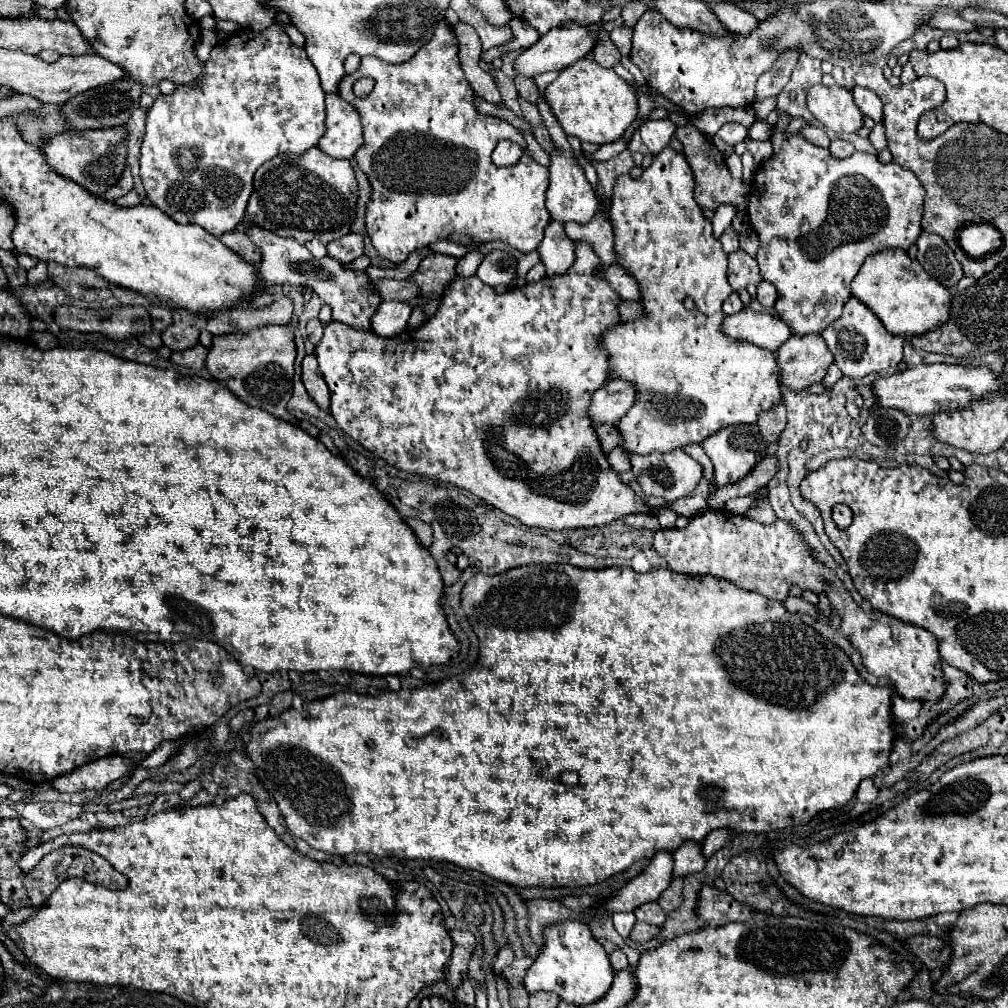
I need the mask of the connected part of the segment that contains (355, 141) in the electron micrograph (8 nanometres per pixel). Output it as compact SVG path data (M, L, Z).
M329 93L325 97L327 119L325 133L319 139L317 147L333 159L351 159L355 149L363 143L361 121L351 105L343 103L337 93Z

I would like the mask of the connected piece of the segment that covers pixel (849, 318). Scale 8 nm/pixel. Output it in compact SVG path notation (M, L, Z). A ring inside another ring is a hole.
M851 297L845 303L843 315L837 321L833 321L827 329L823 329L821 335L829 351L833 353L837 367L843 371L843 375L851 379L861 379L861 377L867 377L869 373L893 369L903 359L903 337L891 335L883 327L883 323L855 297Z

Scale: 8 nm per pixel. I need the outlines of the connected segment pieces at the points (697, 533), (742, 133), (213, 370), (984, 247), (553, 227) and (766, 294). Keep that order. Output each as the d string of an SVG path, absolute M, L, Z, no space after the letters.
M705 509L697 513L685 529L655 531L653 547L677 573L717 575L733 581L741 589L757 591L779 603L789 597L791 585L813 591L815 595L825 595L839 617L843 635L857 649L871 675L887 679L903 699L937 701L943 695L945 679L935 637L897 617L857 605L837 573L817 561L813 549L805 543L803 533L795 529L791 521L777 519L771 525L763 525L745 515L729 513L727 509Z
M725 123L717 135L729 145L737 145L747 137L747 127L741 123Z
M261 325L247 333L213 337L207 357L207 371L213 375L213 379L223 381L247 405L265 409L279 419L287 419L287 401L291 399L293 389L295 353L295 335L289 325Z
M965 225L959 235L961 247L971 257L983 257L1001 245L1001 237L991 225Z
M551 221L551 225L547 225L547 233L543 237L543 241L539 243L539 255L541 261L547 265L547 275L549 277L557 277L557 275L565 275L565 271L571 269L573 261L575 261L575 241L567 237L565 229L561 223Z
M761 281L761 283L757 285L757 301L759 301L767 311L771 311L773 305L775 305L775 301L777 301L777 289L775 289L775 285L771 285L771 283L767 283L767 281Z

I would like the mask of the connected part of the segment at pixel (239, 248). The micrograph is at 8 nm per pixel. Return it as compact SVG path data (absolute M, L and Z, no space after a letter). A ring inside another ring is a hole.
M233 229L233 231L225 233L225 235L221 237L221 243L227 245L229 249L233 249L243 261L253 263L253 265L261 263L261 253L259 253L259 249L249 241L249 237L247 237L243 231Z

